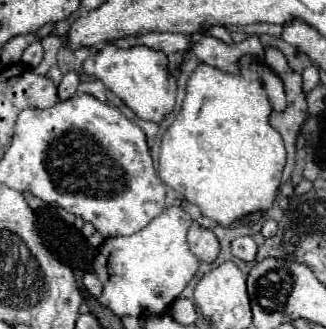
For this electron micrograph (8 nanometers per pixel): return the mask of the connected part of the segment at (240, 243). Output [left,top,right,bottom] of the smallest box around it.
[232,236,258,262]

